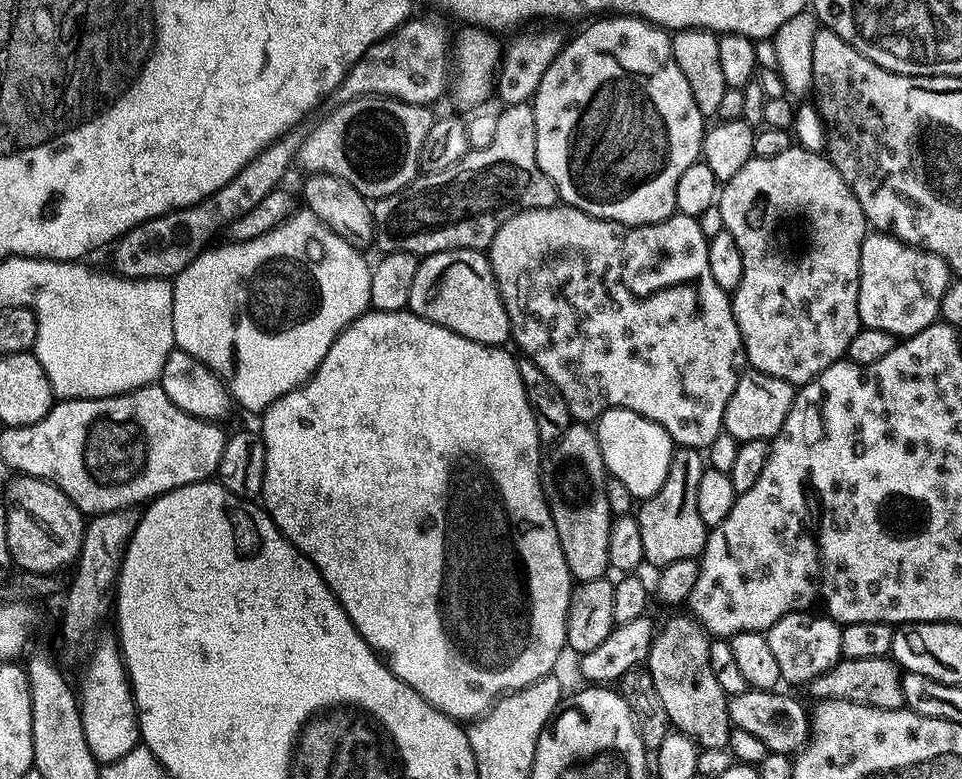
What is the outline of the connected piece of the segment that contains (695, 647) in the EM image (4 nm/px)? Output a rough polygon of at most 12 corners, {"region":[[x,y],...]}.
{"region":[[663,621],[646,671],[668,723],[727,749],[729,697],[710,670],[709,633]]}

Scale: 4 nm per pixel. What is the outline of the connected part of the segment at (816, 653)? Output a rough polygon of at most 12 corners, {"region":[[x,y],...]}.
{"region":[[808,610],[767,629],[781,681],[810,682],[842,659],[841,625]]}

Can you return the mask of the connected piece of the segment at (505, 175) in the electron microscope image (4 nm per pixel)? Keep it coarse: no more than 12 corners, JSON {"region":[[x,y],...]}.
{"region":[[531,103],[372,204],[381,253],[484,250],[558,203]]}

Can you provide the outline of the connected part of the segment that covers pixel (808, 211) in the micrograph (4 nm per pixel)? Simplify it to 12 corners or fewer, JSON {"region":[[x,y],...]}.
{"region":[[827,155],[753,156],[719,189],[755,371],[845,359],[858,198]]}

